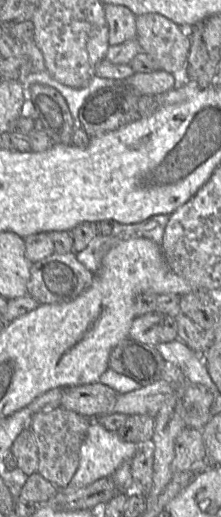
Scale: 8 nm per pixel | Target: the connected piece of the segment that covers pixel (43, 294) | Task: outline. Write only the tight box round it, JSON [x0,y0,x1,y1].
[28,251,94,304]

